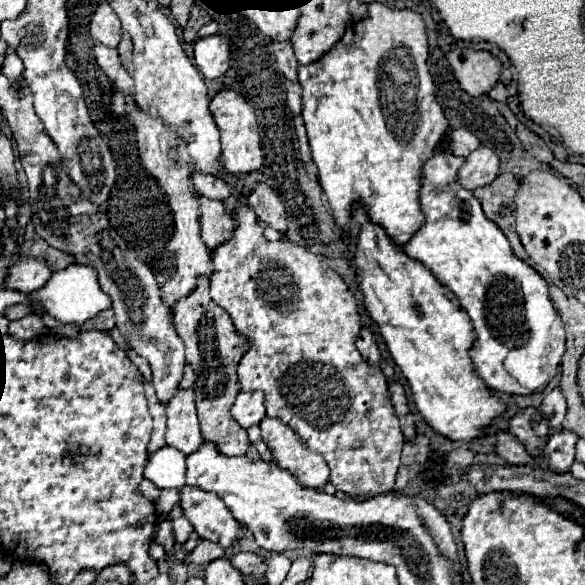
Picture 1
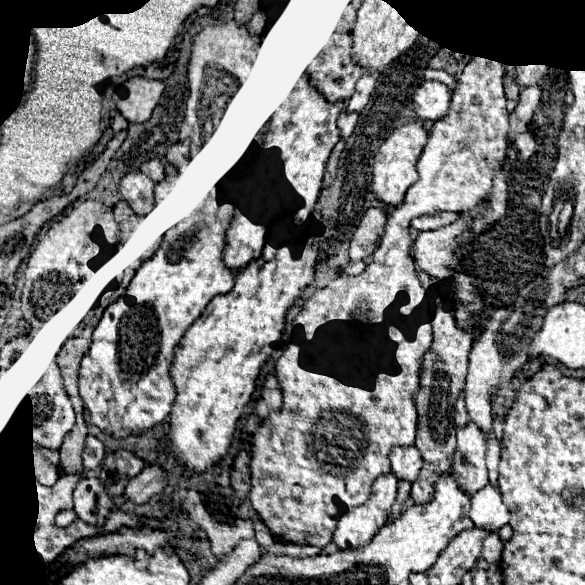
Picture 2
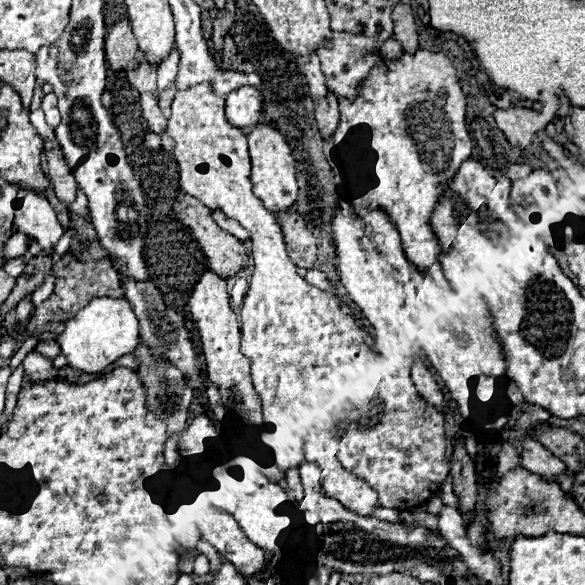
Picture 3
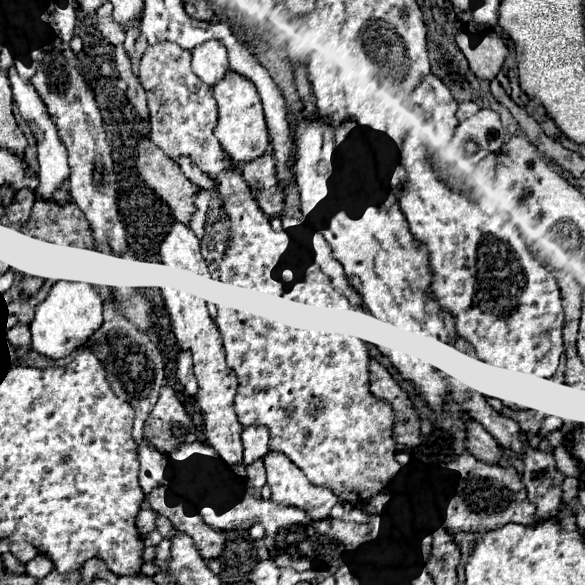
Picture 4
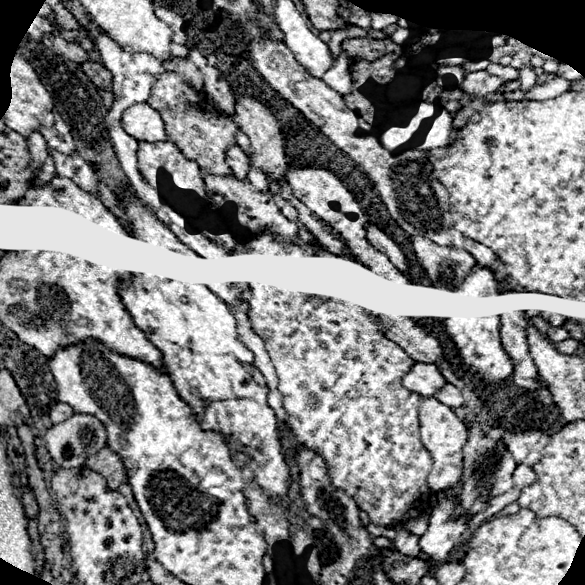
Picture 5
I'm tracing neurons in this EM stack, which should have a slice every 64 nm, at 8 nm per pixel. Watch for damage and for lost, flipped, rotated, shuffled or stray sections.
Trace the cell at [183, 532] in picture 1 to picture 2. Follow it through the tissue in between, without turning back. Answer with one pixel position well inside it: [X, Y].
[478, 577]

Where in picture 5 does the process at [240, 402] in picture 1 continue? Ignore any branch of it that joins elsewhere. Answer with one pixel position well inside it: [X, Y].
[425, 380]

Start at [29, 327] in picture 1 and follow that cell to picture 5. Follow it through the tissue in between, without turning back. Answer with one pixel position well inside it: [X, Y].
[479, 85]

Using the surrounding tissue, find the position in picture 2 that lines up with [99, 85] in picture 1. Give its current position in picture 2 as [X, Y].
[542, 126]

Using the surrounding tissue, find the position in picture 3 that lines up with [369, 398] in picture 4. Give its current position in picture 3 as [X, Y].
[416, 405]

